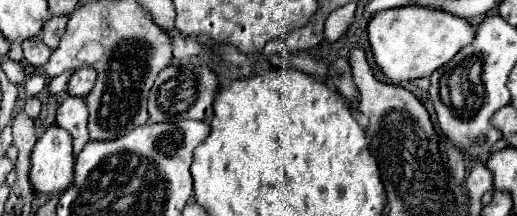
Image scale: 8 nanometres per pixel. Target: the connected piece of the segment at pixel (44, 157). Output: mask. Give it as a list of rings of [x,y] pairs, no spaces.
[[[52,125],[36,141],[30,155],[30,185],[36,195],[44,199],[60,197],[64,189],[72,187],[74,153],[68,131]]]

